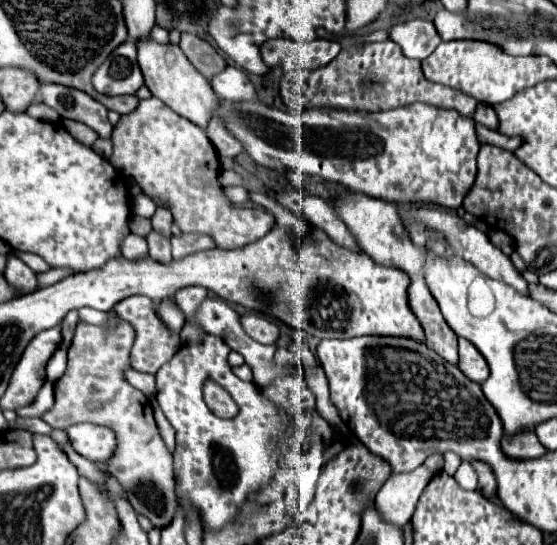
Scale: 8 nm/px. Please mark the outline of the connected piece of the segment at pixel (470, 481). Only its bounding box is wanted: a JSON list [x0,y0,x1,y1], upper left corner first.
[454,462,478,490]

